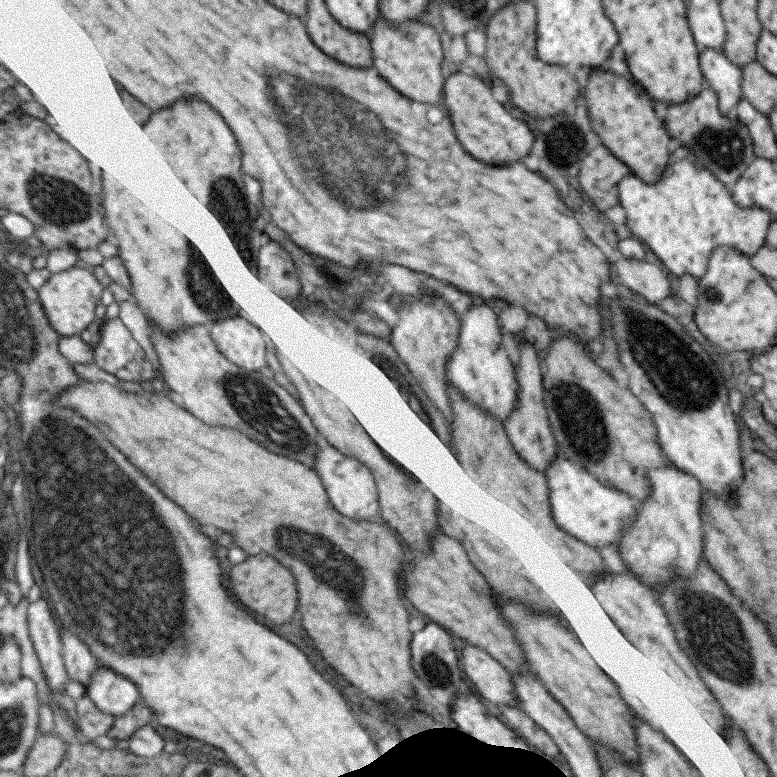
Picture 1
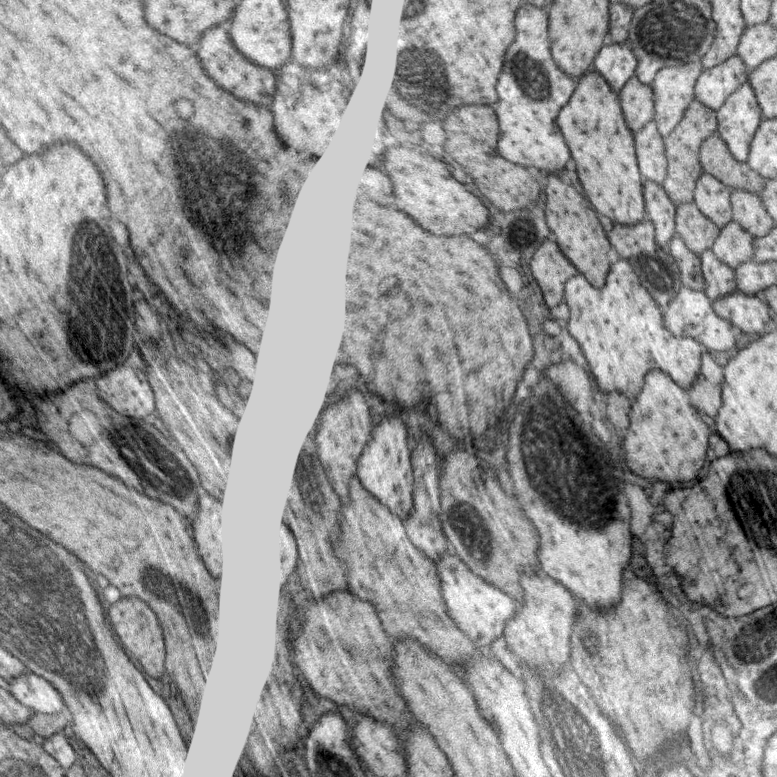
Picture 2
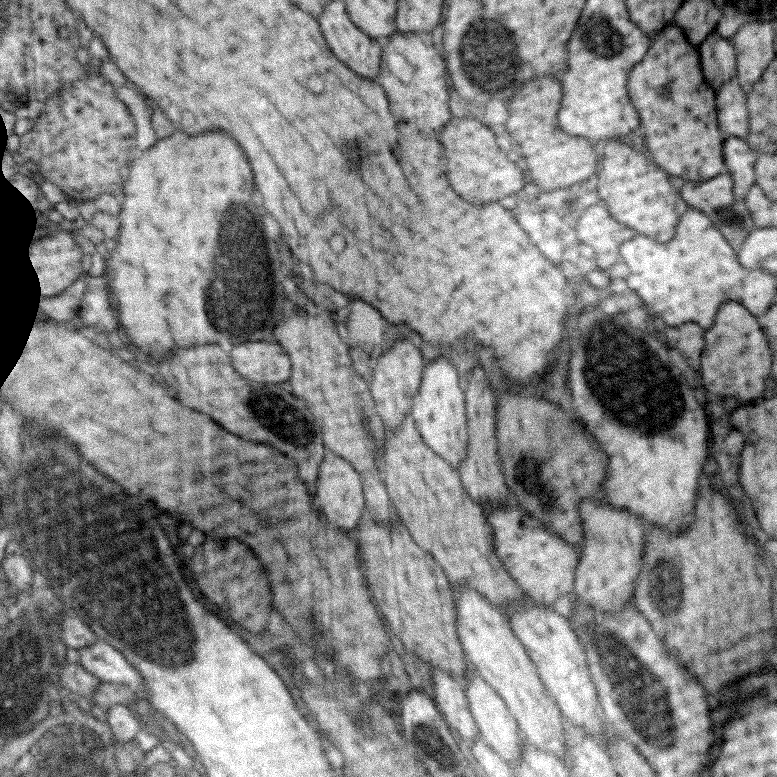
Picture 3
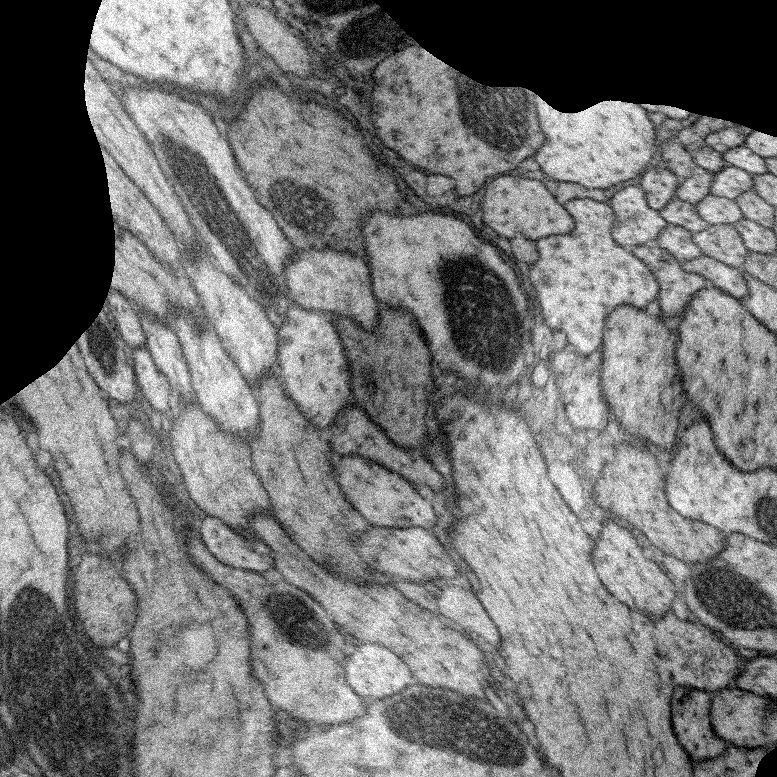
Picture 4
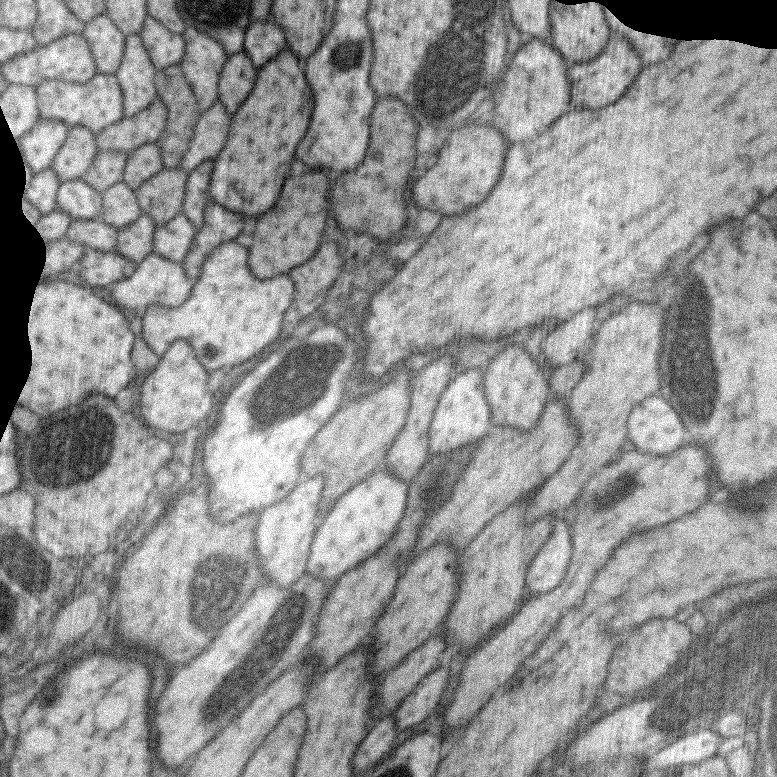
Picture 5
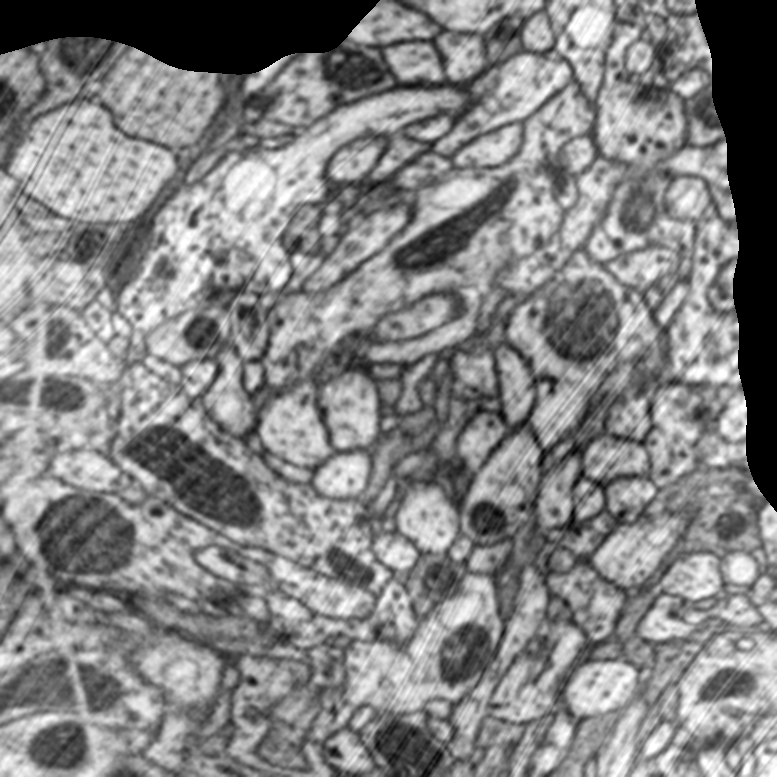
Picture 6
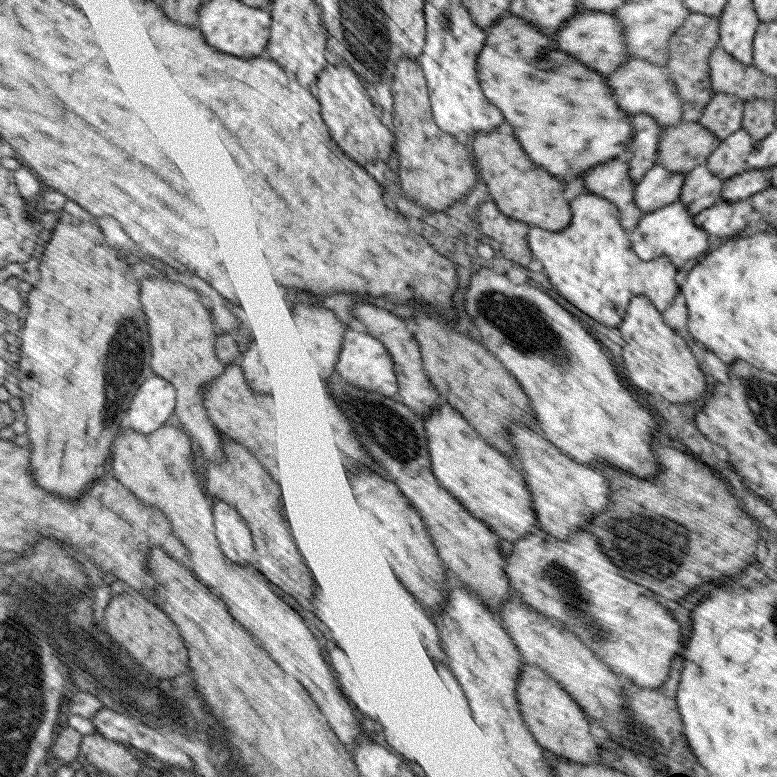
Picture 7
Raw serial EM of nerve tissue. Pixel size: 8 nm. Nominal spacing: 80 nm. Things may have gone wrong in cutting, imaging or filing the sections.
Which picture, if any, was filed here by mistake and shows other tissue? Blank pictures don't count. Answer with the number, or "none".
6

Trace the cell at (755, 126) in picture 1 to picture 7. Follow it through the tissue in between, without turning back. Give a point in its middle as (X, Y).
(657, 191)

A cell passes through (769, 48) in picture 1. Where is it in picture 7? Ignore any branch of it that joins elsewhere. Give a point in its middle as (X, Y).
(724, 116)

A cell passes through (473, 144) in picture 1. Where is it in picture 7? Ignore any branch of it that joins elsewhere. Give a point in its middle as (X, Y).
(349, 111)

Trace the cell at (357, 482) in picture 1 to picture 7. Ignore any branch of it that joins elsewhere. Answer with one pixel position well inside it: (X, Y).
(234, 540)

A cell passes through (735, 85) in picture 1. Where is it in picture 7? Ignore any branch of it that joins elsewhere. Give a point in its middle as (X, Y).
(640, 151)

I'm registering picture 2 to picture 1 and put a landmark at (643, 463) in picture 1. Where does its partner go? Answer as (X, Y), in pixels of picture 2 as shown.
(532, 584)

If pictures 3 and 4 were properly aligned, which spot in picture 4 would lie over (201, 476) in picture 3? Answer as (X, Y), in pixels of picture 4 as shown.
(188, 661)

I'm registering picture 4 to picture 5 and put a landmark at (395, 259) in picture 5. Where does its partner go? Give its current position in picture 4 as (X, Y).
(564, 490)

